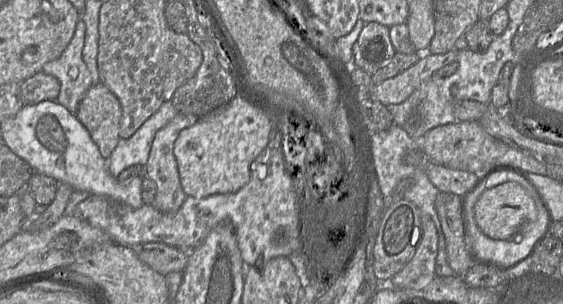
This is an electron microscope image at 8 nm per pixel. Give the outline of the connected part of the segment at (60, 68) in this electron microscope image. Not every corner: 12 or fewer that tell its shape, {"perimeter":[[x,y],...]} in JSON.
{"perimeter":[[80,19],[60,57],[43,66],[56,77],[55,101],[74,115],[94,84],[82,57]]}

